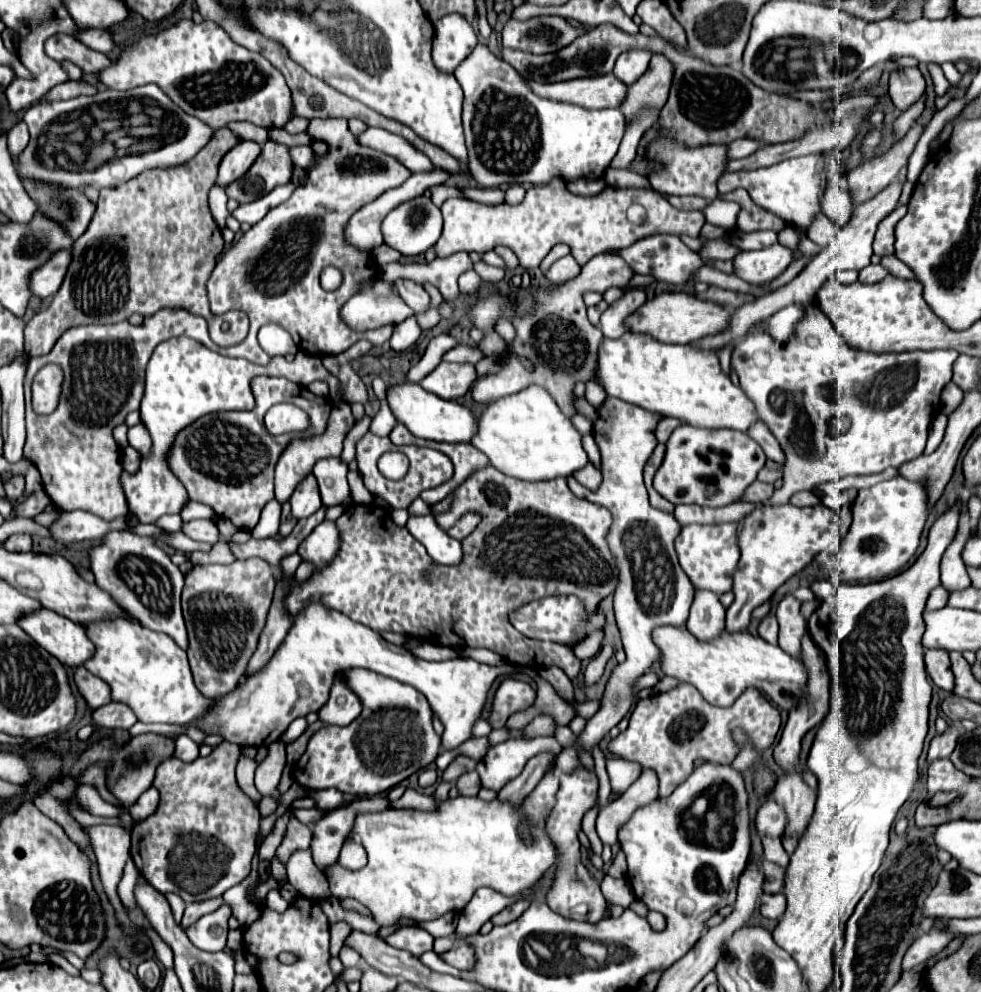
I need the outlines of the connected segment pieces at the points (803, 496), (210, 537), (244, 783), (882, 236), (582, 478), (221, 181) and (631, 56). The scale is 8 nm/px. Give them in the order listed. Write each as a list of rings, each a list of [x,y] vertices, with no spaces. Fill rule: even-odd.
[[[800,491],[794,494],[789,503],[797,507],[817,505],[820,499],[812,491]]]
[[[198,519],[198,521],[182,523],[182,533],[186,533],[194,541],[208,541],[208,543],[218,541],[218,527],[210,519]]]
[[[240,755],[238,759],[238,765],[236,765],[236,781],[240,785],[240,789],[244,793],[248,793],[252,799],[258,799],[260,793],[256,791],[254,787],[254,771],[258,767],[258,761],[254,757],[248,757],[248,755]]]
[[[906,207],[902,209],[894,209],[880,225],[877,227],[877,231],[873,242],[873,252],[880,257],[886,257],[888,253],[894,255],[894,227],[896,223],[906,215]]]
[[[591,462],[573,474],[574,478],[590,490],[596,490],[602,482],[602,473]]]
[[[240,141],[238,145],[234,145],[222,159],[220,163],[220,171],[218,171],[218,185],[226,187],[232,181],[236,181],[238,177],[242,177],[250,165],[256,161],[256,157],[260,155],[260,145],[256,141]]]
[[[626,51],[618,57],[616,67],[614,67],[614,75],[624,83],[624,85],[632,85],[634,81],[638,81],[644,71],[648,69],[652,53],[650,51]]]

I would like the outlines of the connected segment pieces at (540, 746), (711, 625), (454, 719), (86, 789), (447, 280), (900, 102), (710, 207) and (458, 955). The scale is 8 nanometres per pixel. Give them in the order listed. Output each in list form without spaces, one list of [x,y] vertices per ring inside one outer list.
[[[554,737],[536,739],[508,739],[492,747],[486,757],[478,763],[476,771],[482,779],[482,787],[500,791],[508,781],[518,777],[526,761],[538,753],[551,752],[556,757],[562,746]]]
[[[696,589],[686,627],[690,629],[690,633],[694,633],[694,637],[702,641],[710,641],[718,637],[718,633],[722,633],[724,613],[726,609],[718,601],[718,595],[714,595],[712,591]]]
[[[312,603],[294,617],[290,635],[286,635],[282,645],[276,649],[266,669],[246,677],[232,693],[218,697],[204,717],[184,727],[194,727],[206,735],[220,735],[224,741],[236,743],[238,747],[268,747],[286,733],[288,725],[296,717],[306,717],[310,711],[318,711],[326,703],[334,677],[352,667],[376,671],[422,691],[432,705],[432,711],[446,727],[442,735],[442,749],[446,751],[452,751],[470,739],[472,725],[482,713],[492,681],[504,675],[504,670],[509,670],[509,675],[517,672],[512,664],[492,667],[472,659],[438,663],[422,661],[404,647],[388,643],[370,627],[354,623],[340,611]]]
[[[94,785],[78,787],[76,799],[88,809],[88,813],[98,817],[117,817],[124,812],[129,813],[128,808],[120,809],[102,799]]]
[[[457,252],[450,257],[436,257],[432,263],[424,265],[388,263],[386,267],[380,267],[380,275],[386,281],[394,279],[412,279],[418,283],[430,281],[434,287],[440,289],[444,299],[454,299],[458,295],[458,277],[468,269],[472,269],[468,253]]]
[[[902,67],[890,73],[888,95],[896,109],[908,109],[922,93],[926,91],[926,83],[918,67]]]
[[[716,199],[712,203],[708,203],[702,213],[704,213],[704,219],[708,223],[714,223],[718,227],[724,227],[724,229],[736,229],[736,217],[738,217],[738,211],[740,207],[732,201],[722,201],[722,199]]]
[[[458,943],[454,949],[442,953],[440,957],[456,969],[472,969],[474,965],[474,949],[470,949],[470,945],[466,943]]]

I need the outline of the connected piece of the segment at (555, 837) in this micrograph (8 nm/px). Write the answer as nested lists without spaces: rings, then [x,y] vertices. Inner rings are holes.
[[[580,767],[574,773],[560,775],[558,781],[560,781],[560,787],[556,791],[556,803],[550,809],[550,815],[546,817],[546,825],[544,825],[546,835],[550,837],[550,841],[556,847],[556,871],[554,871],[552,885],[546,893],[546,903],[554,913],[560,913],[564,917],[598,923],[606,913],[606,899],[600,893],[600,883],[594,879],[594,875],[582,863],[580,841],[578,841],[578,831],[582,827],[584,813],[598,805],[598,777],[596,777],[596,773]],[[578,903],[588,903],[586,915],[570,913],[570,909],[576,907]]]

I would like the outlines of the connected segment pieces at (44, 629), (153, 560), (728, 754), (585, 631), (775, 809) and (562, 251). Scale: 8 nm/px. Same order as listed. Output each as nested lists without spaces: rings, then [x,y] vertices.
[[[36,609],[24,613],[16,623],[62,665],[78,667],[94,653],[94,645],[88,641],[84,629],[54,611]]]
[[[108,533],[104,545],[90,549],[92,573],[100,589],[104,589],[122,611],[130,613],[142,627],[166,633],[184,651],[188,649],[188,633],[180,609],[180,591],[184,575],[170,557],[150,539],[132,533]]]
[[[678,683],[666,693],[650,695],[648,699],[638,699],[630,725],[624,733],[610,741],[608,751],[616,757],[638,761],[644,769],[654,769],[660,779],[660,797],[668,797],[692,771],[694,759],[702,757],[712,763],[730,765],[738,755],[740,747],[732,737],[734,729],[742,729],[756,751],[768,749],[780,729],[780,711],[770,705],[762,693],[754,687],[746,689],[734,705],[716,707],[706,703],[698,689],[690,683]]]
[[[546,597],[542,601],[532,601],[530,605],[524,605],[522,609],[514,611],[510,615],[510,621],[526,637],[556,643],[580,643],[596,627],[604,627],[606,623],[600,609],[594,613],[594,617],[586,619],[586,613],[582,613],[582,603],[576,597]]]
[[[768,799],[756,813],[754,819],[754,827],[756,833],[762,835],[770,835],[770,837],[782,837],[784,827],[786,827],[786,815],[782,813],[782,809],[774,803],[774,799]]]
[[[556,245],[556,247],[554,247],[554,249],[544,257],[544,261],[540,263],[540,269],[546,271],[554,261],[558,261],[558,259],[564,257],[564,255],[566,255],[566,245]]]

